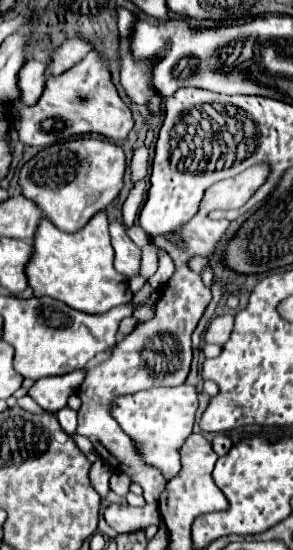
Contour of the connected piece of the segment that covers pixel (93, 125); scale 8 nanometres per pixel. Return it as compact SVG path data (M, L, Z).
M92 51L84 57L84 61L74 65L70 73L64 73L64 77L52 77L52 81L46 81L44 93L36 105L20 107L18 139L24 145L42 147L74 135L96 133L118 143L128 137L132 127L132 113L112 83L108 63L100 57L100 53Z

